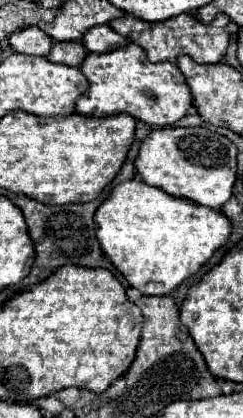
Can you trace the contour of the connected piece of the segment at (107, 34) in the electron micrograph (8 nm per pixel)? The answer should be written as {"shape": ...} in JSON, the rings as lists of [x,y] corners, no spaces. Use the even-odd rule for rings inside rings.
{"shape":[[[97,25],[97,27],[91,27],[91,29],[83,35],[81,43],[83,43],[83,47],[85,47],[87,51],[95,51],[95,53],[113,51],[115,47],[127,45],[127,41],[125,41],[119,33],[111,31],[109,25]]]}

